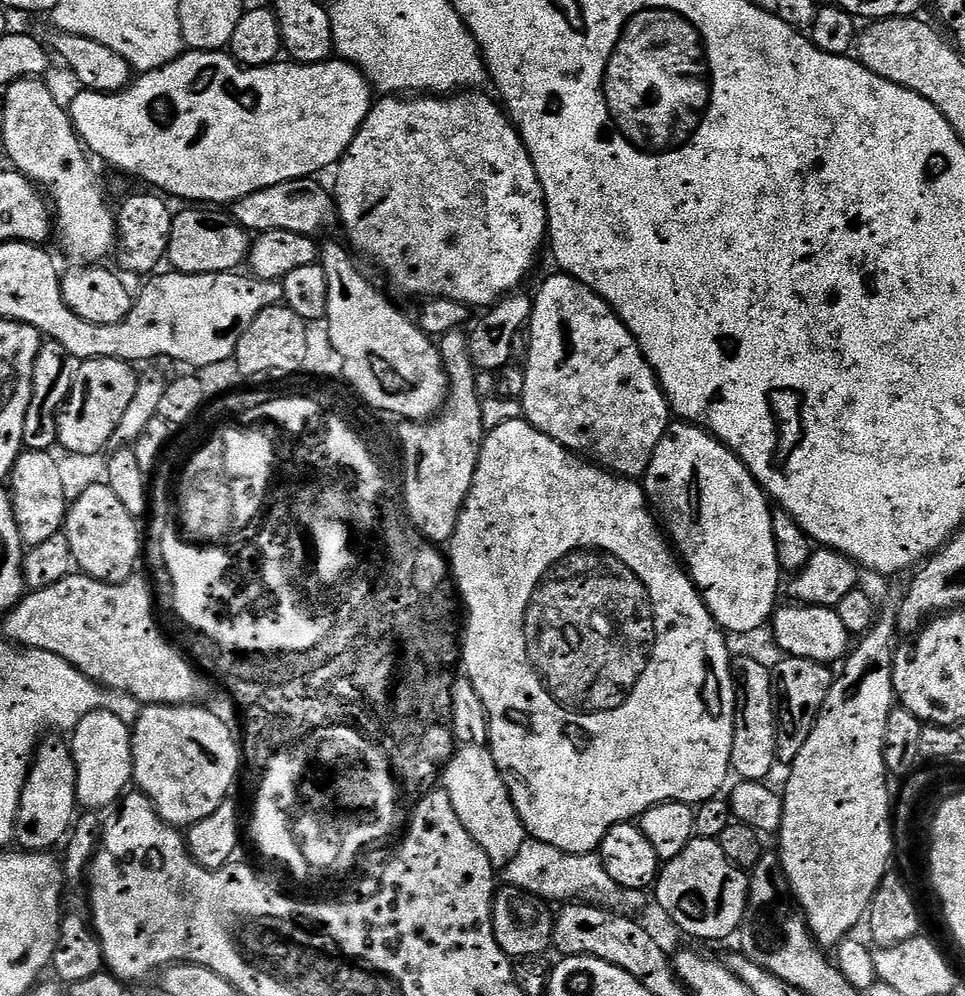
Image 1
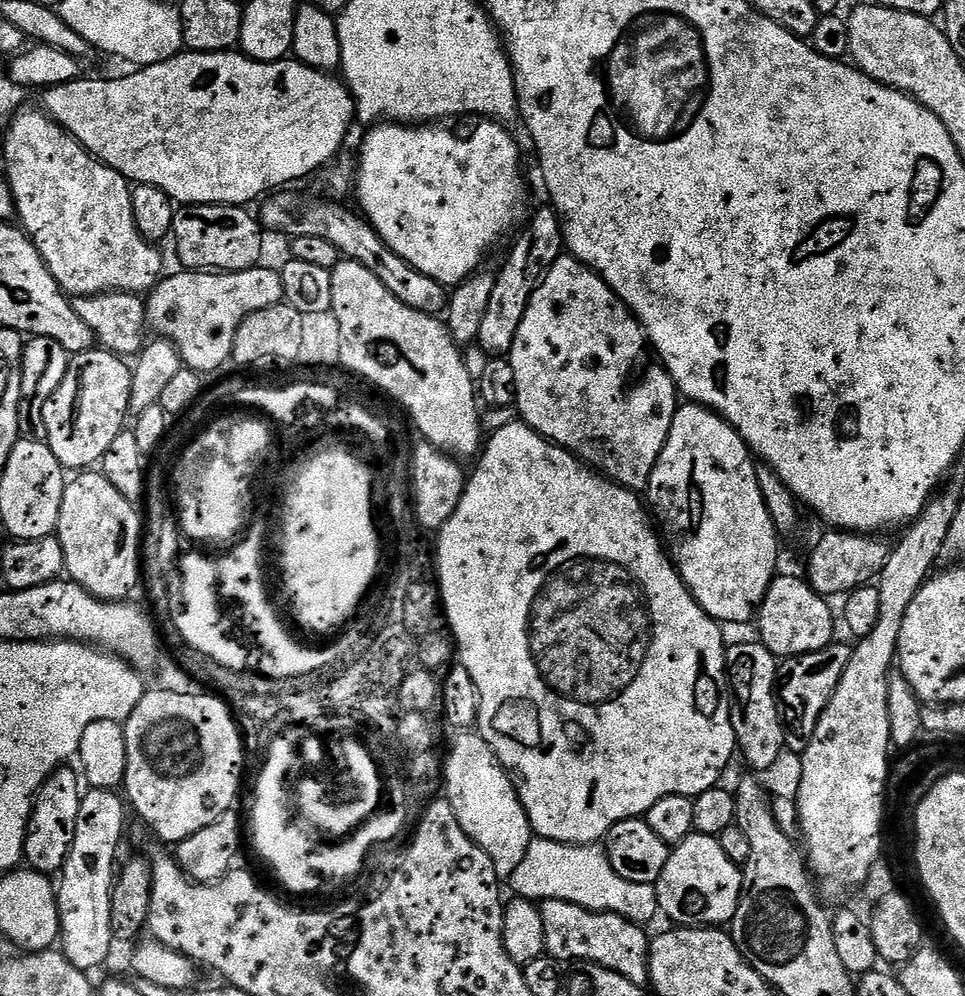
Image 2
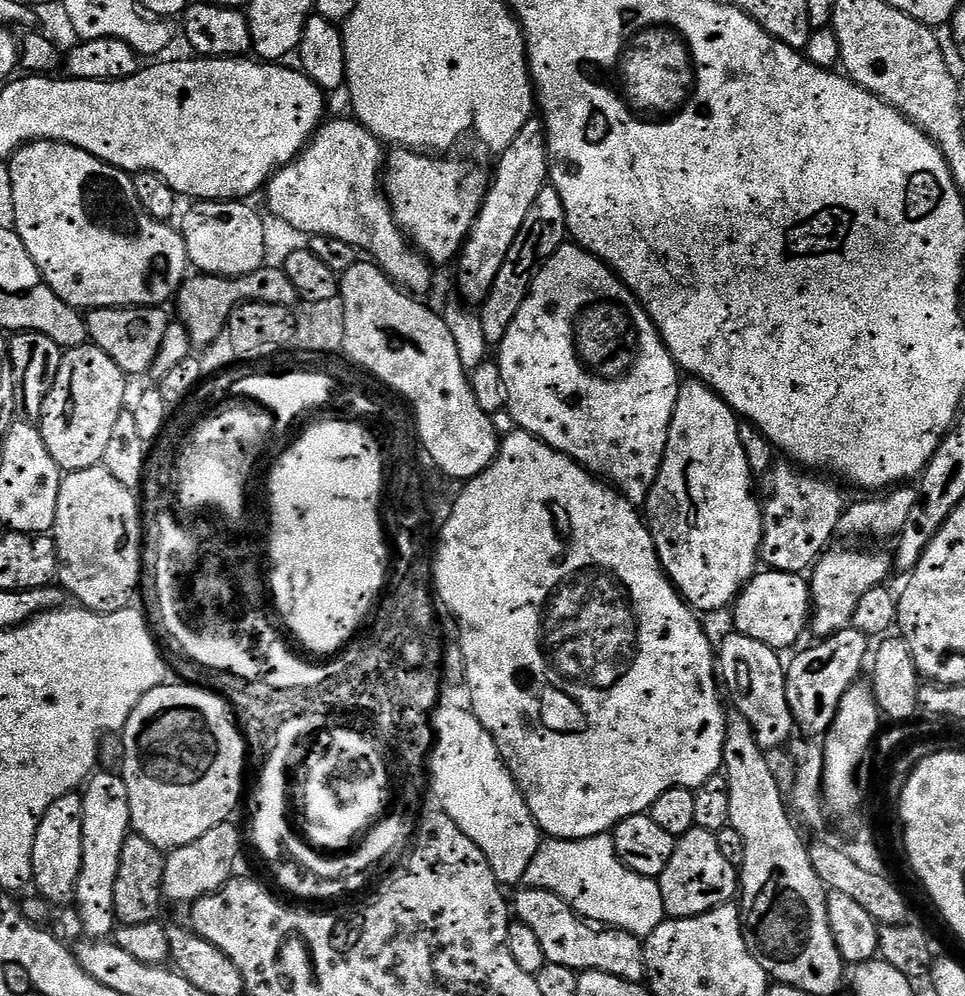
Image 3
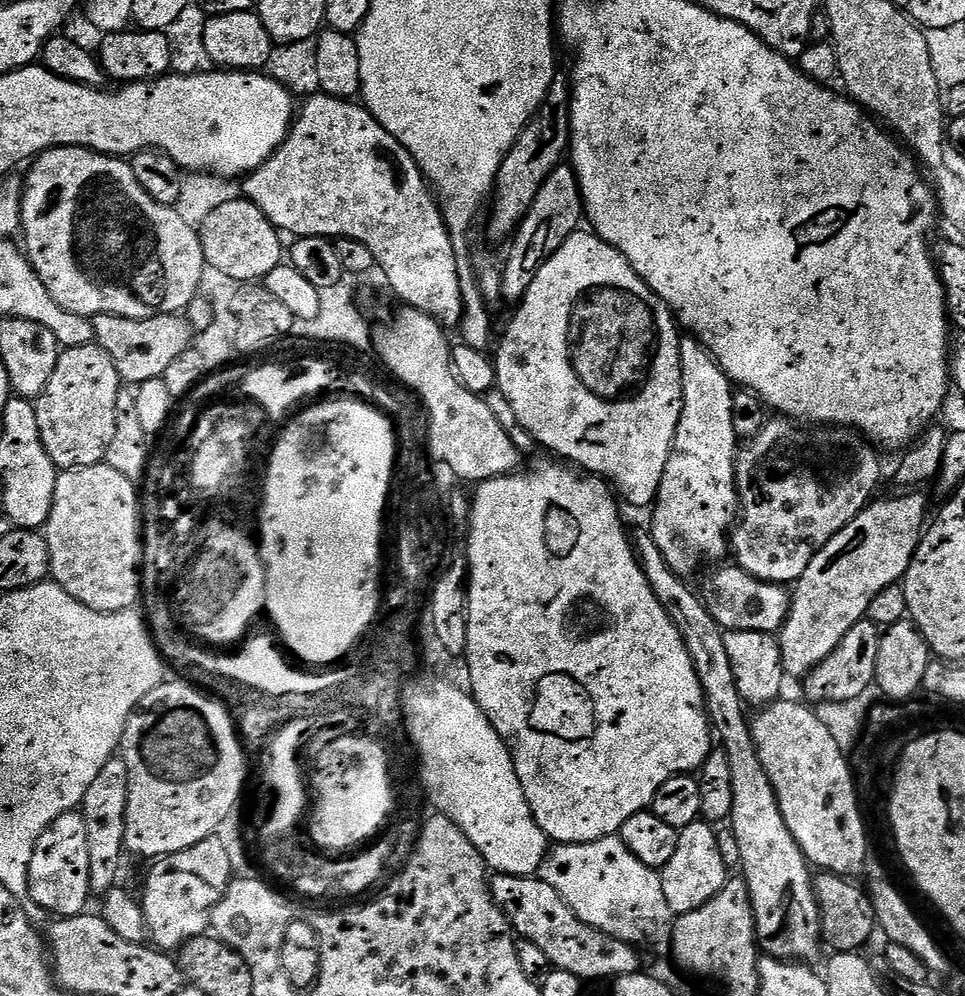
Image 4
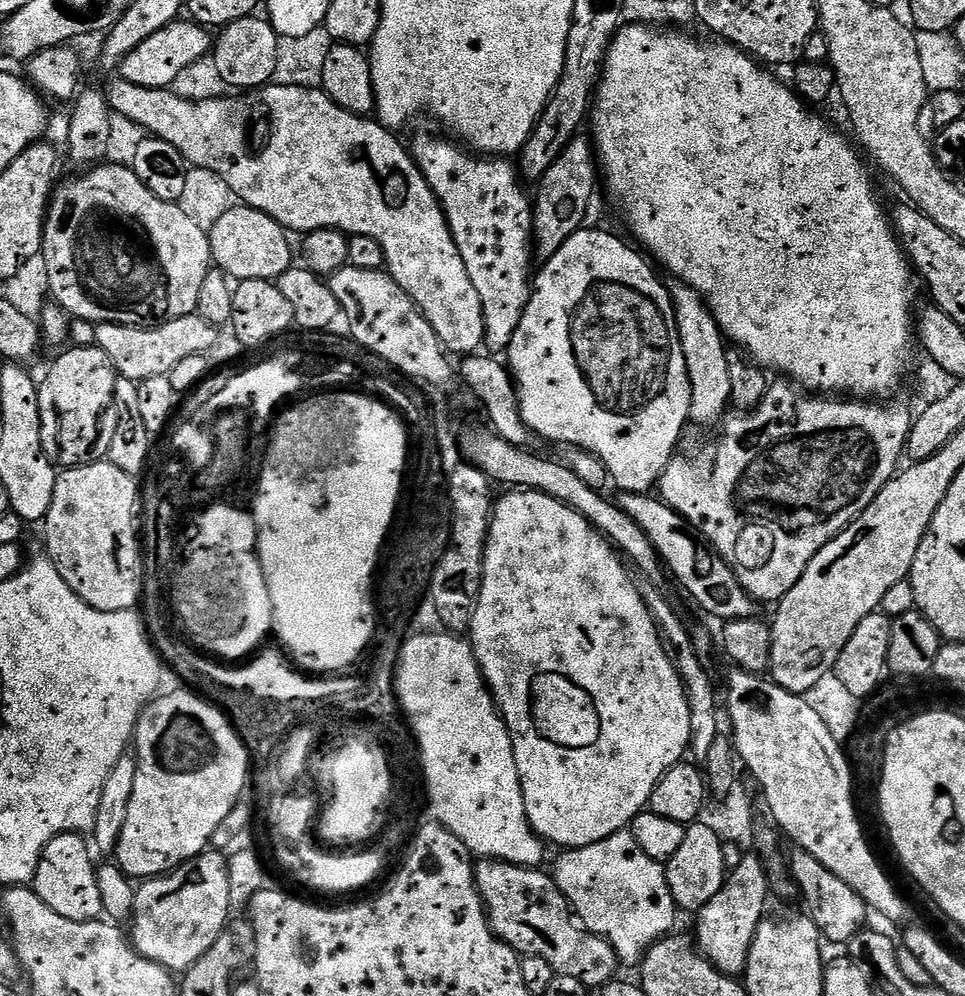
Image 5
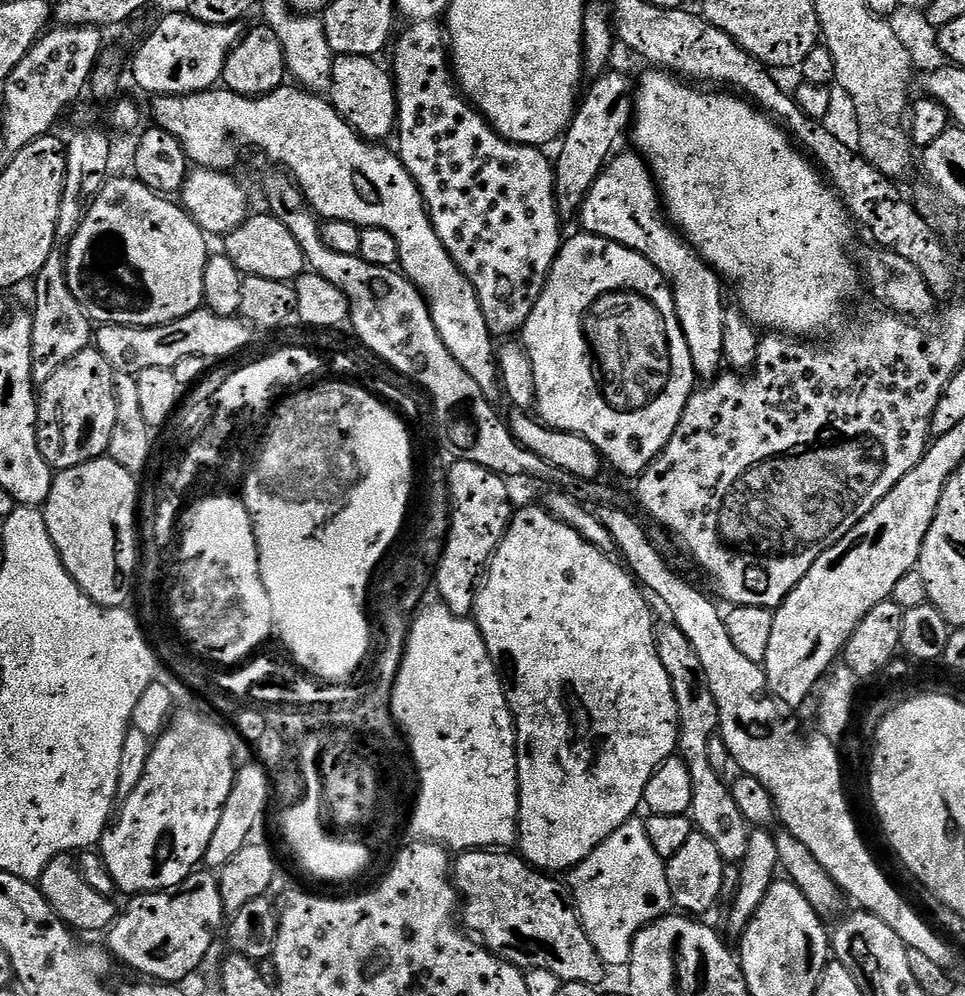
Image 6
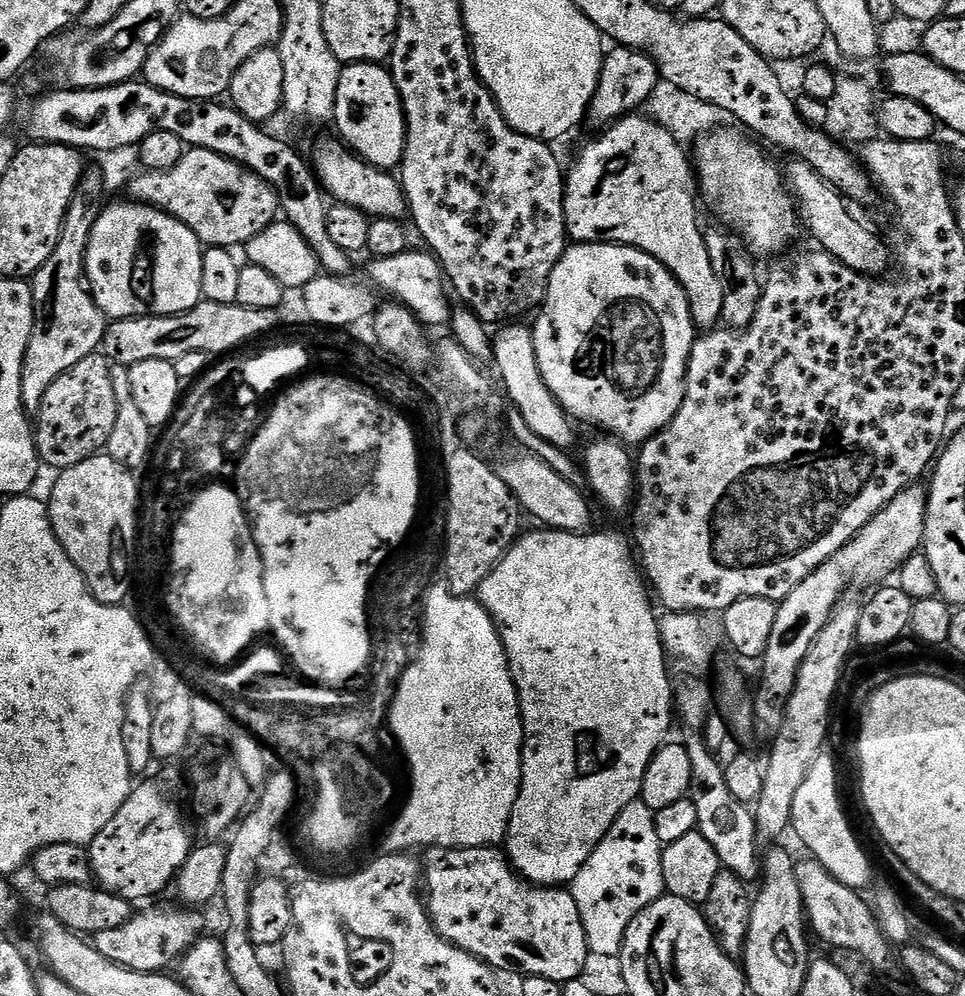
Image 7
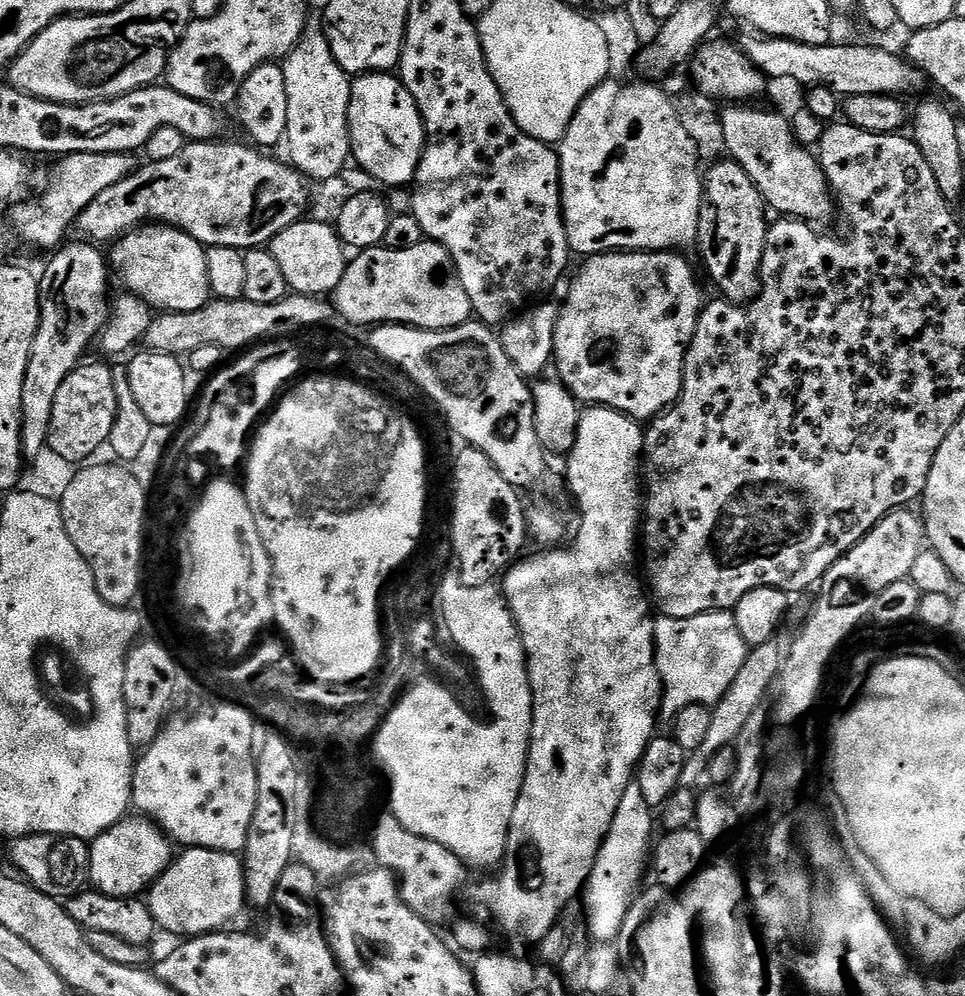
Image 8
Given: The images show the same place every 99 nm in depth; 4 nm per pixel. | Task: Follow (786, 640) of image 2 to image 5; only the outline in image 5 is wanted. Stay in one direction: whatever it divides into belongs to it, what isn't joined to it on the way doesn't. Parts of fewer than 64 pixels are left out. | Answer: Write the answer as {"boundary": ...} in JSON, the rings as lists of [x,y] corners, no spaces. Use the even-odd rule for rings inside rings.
{"boundary":[[[620,492],[618,503],[642,530],[646,530],[646,538],[660,555],[663,567],[672,571],[672,576],[688,591],[688,596],[704,612],[717,616],[720,622],[741,620],[756,616],[757,601],[749,596],[748,591],[738,582],[738,578],[719,552],[693,528],[683,516],[672,509],[663,500],[652,494],[642,492]]]}

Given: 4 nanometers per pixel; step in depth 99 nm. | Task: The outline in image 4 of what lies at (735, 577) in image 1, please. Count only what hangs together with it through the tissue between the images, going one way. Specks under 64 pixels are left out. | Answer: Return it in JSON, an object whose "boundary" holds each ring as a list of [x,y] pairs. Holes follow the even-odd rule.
{"boundary":[[[695,338],[680,341],[680,365],[682,366],[682,414],[678,418],[678,430],[672,443],[672,453],[666,462],[656,503],[651,509],[650,531],[662,558],[681,578],[689,578],[707,560],[720,560],[730,552],[730,533],[737,523],[740,511],[740,495],[736,489],[736,461],[738,459],[738,430],[734,426],[734,385],[718,362]]]}

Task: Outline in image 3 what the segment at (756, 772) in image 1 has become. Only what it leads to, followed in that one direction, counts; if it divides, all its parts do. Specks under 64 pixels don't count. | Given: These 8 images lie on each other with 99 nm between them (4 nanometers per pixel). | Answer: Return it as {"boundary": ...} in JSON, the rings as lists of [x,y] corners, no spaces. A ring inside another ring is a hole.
{"boundary":[[[732,630],[729,631],[729,636],[725,638],[724,641],[721,642],[721,644],[718,644],[718,676],[719,679],[722,681],[723,687],[726,689],[727,692],[727,688],[728,687],[728,692],[730,695],[732,695],[732,704],[734,707],[733,709],[739,710],[746,719],[748,719],[748,721],[750,722],[750,726],[752,727],[752,729],[754,730],[754,738],[756,739],[756,741],[758,742],[758,746],[762,749],[765,750],[773,750],[772,748],[780,748],[783,746],[784,743],[787,742],[788,738],[791,736],[792,732],[794,733],[794,721],[792,718],[792,711],[790,710],[790,702],[786,702],[786,682],[784,681],[785,675],[786,675],[786,664],[785,661],[780,661],[780,656],[781,653],[779,651],[777,651],[777,649],[771,648],[770,646],[766,646],[766,642],[758,642],[757,640],[755,640],[755,638],[746,638],[746,634],[742,634],[741,632]]]}

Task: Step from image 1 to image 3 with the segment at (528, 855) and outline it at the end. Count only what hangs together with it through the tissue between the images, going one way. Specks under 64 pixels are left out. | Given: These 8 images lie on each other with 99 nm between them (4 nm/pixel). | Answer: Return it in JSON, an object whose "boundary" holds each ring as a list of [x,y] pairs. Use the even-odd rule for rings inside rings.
{"boundary":[[[608,834],[581,840],[545,839],[531,859],[522,884],[525,888],[558,894],[577,916],[597,926],[621,928],[641,938],[647,938],[666,918],[659,883],[651,876],[634,874],[624,865]]]}

